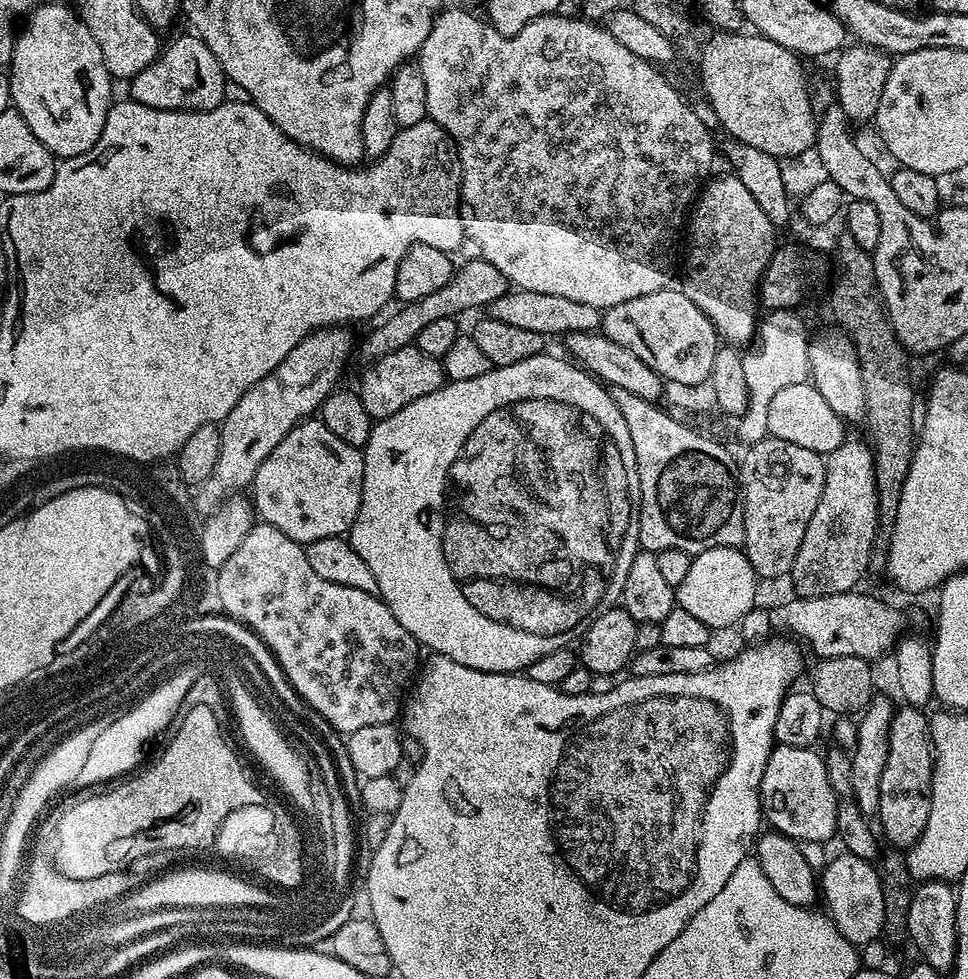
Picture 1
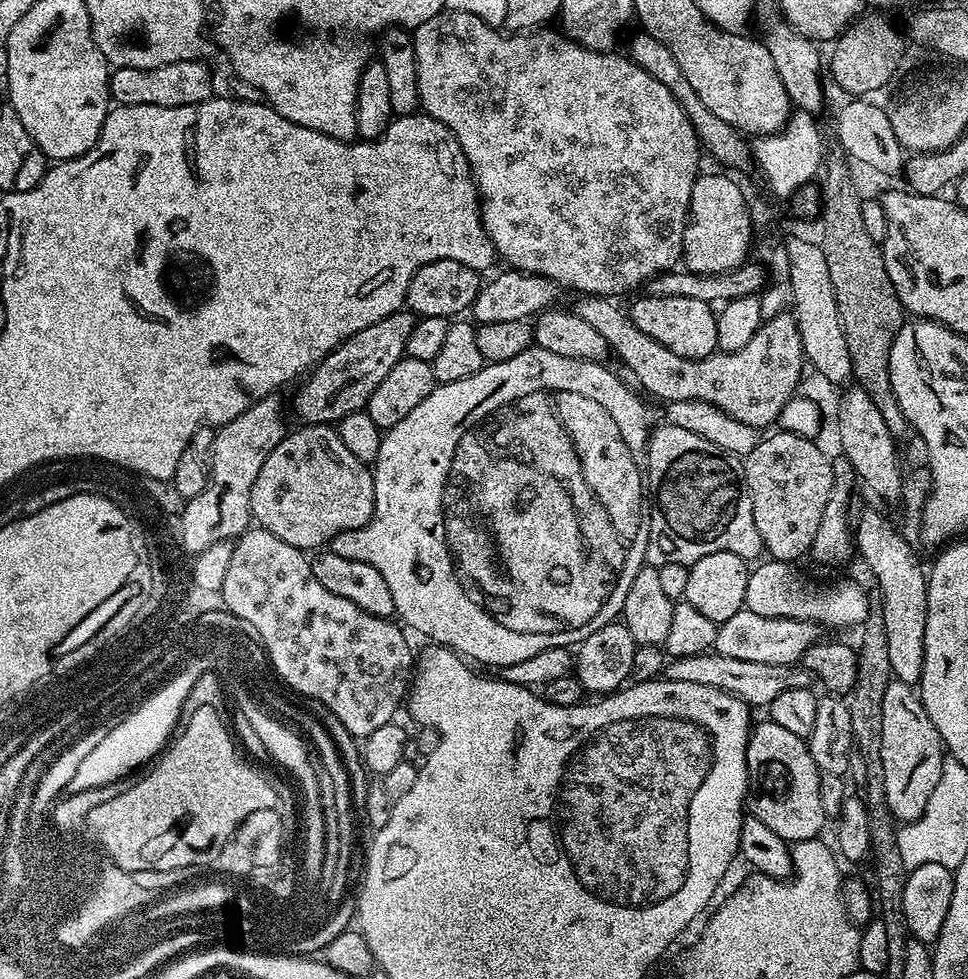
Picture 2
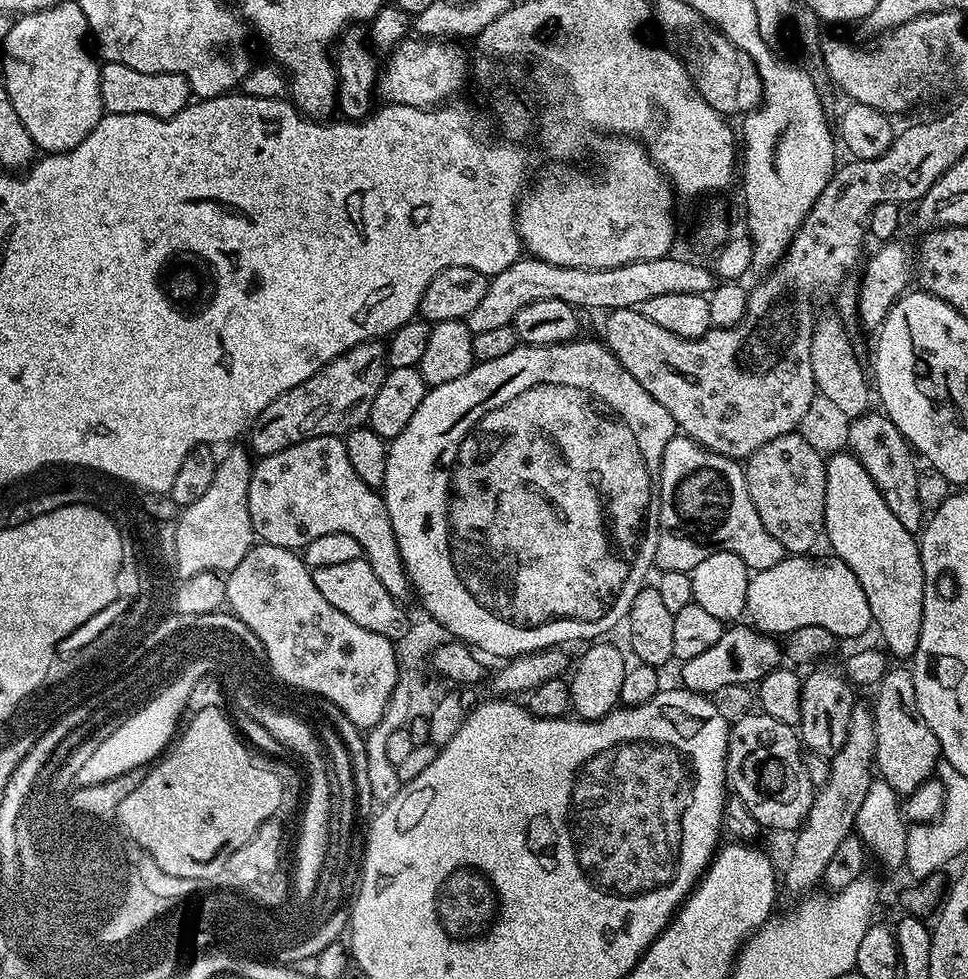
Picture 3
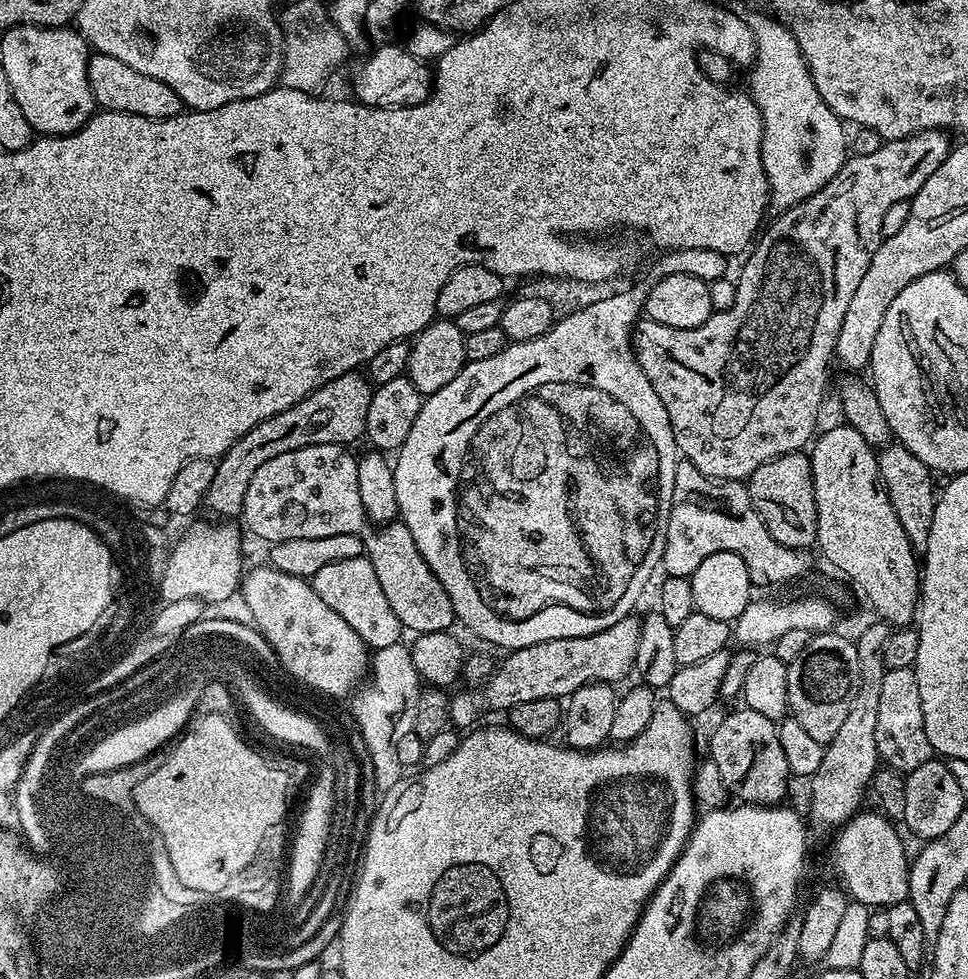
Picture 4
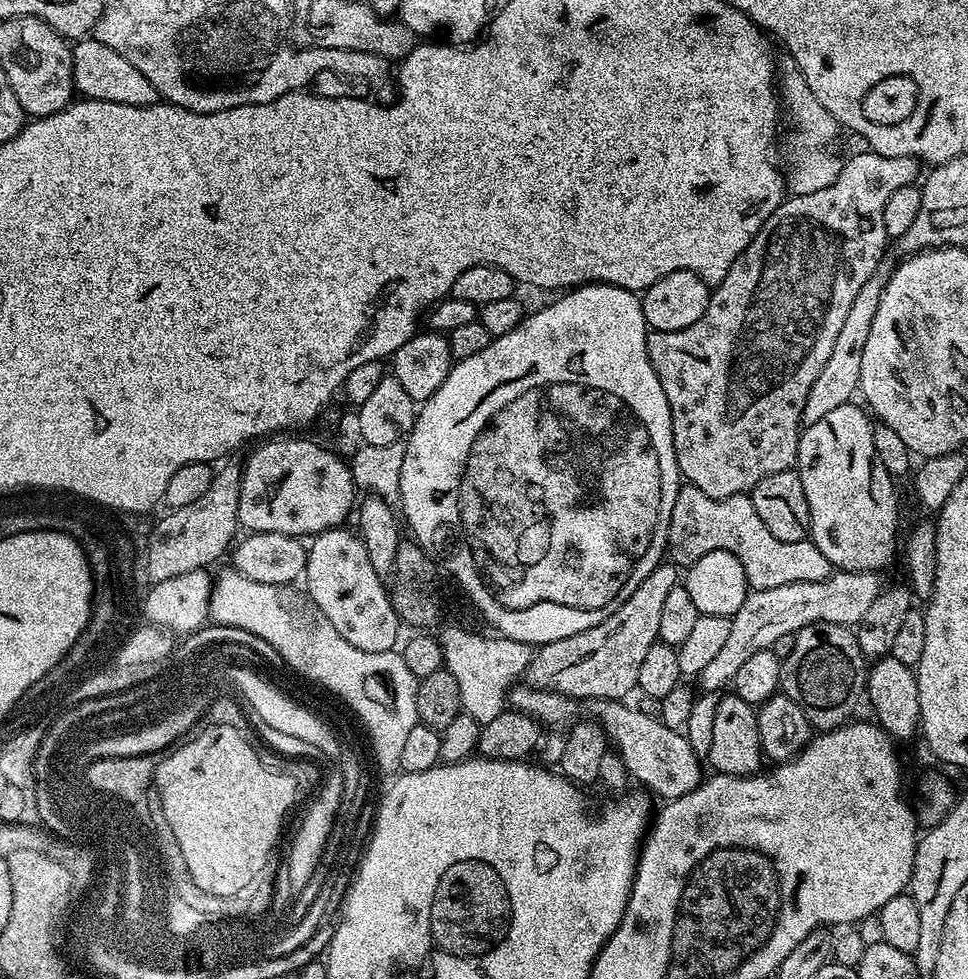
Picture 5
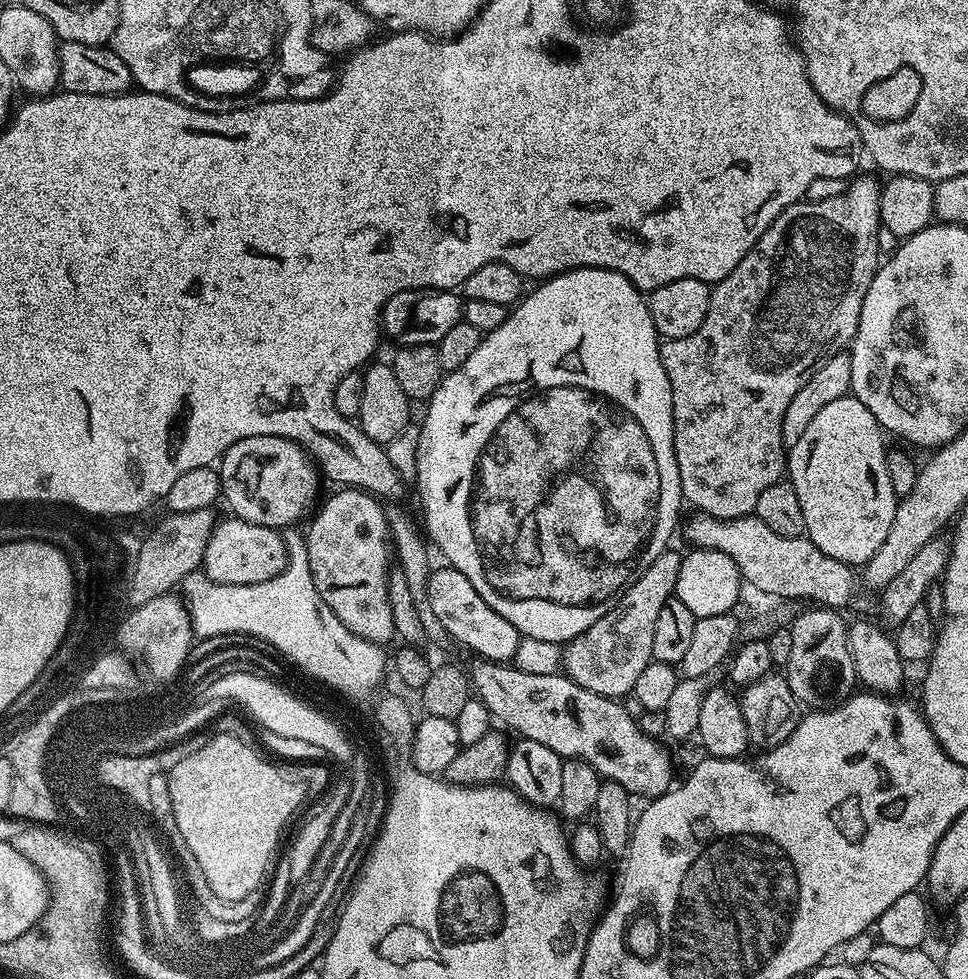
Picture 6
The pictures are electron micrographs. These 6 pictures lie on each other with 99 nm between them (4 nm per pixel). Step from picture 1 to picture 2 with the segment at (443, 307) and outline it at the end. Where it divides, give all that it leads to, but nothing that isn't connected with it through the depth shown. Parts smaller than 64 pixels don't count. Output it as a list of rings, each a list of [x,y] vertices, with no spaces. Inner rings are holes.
[[[407,310],[395,312],[382,318],[382,322],[374,322],[370,326],[366,326],[366,330],[358,330],[349,340],[343,340],[334,351],[329,352],[307,373],[306,379],[303,381],[305,384],[297,390],[296,397],[292,400],[292,408],[296,411],[297,418],[300,419],[299,423],[304,426],[309,424],[335,426],[346,414],[365,411],[370,394],[374,394],[378,382],[382,382],[382,378],[386,378],[386,374],[390,374],[390,370],[394,370],[396,363],[404,359],[406,338],[410,336],[410,330],[414,330],[416,322],[417,317]]]

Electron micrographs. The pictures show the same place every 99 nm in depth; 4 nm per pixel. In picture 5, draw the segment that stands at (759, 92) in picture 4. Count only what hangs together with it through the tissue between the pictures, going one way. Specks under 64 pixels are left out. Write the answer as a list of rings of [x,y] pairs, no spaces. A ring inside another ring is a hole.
[[[784,58],[778,64],[778,96],[782,101],[783,111],[788,112],[788,120],[792,123],[792,133],[788,136],[788,172],[786,168],[786,188],[793,196],[814,194],[830,186],[840,173],[841,157],[832,153],[832,143],[836,135],[842,132],[836,119],[814,98],[814,90],[810,90],[806,78],[796,69],[796,63]]]

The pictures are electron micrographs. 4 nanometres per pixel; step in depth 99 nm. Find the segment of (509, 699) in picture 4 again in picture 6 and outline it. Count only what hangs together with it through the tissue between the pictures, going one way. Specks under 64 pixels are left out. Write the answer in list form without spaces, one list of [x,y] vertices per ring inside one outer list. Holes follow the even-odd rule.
[[[674,548],[665,549],[620,596],[619,603],[607,611],[597,622],[594,622],[593,626],[588,627],[582,634],[569,641],[562,652],[562,668],[565,675],[580,686],[608,698],[618,700],[633,693],[639,675],[652,661],[655,623],[663,603],[675,595],[682,560],[683,555],[674,551]]]

